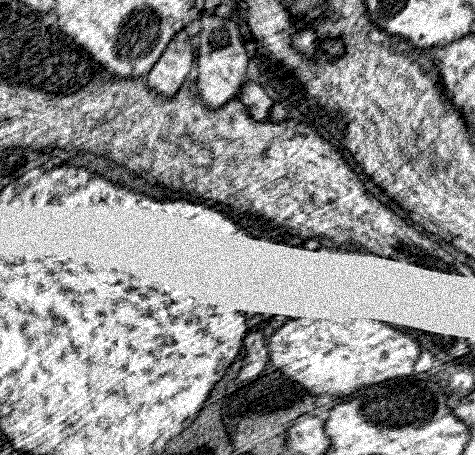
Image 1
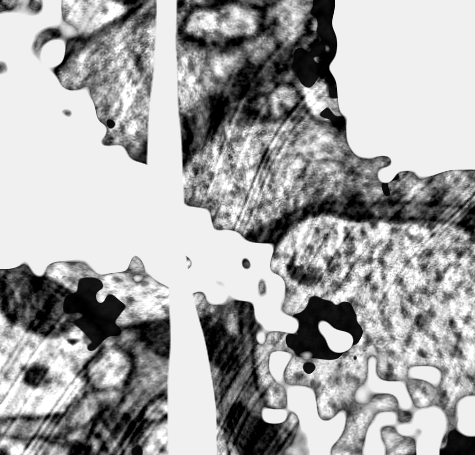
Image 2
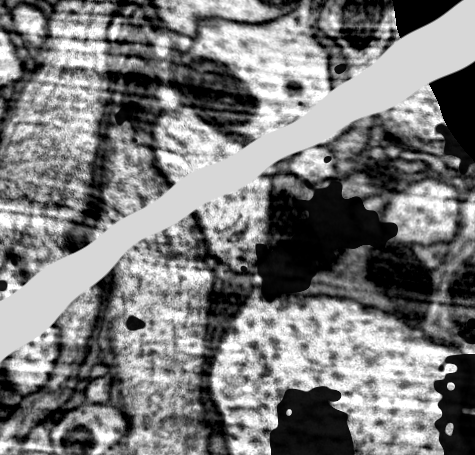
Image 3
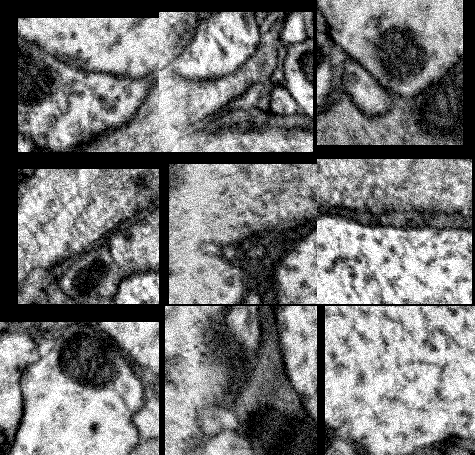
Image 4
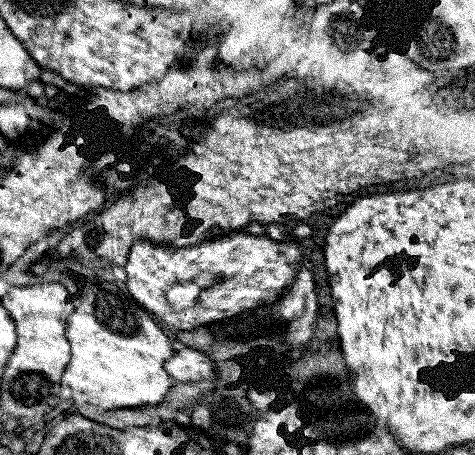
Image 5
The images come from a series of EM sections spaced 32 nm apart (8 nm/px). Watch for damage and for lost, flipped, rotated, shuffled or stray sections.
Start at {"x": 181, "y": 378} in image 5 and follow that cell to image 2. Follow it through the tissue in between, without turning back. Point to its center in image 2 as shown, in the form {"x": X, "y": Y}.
{"x": 111, "y": 371}

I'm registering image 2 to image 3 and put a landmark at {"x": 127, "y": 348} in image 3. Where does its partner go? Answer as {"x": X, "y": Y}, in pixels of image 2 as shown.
{"x": 252, "y": 136}

